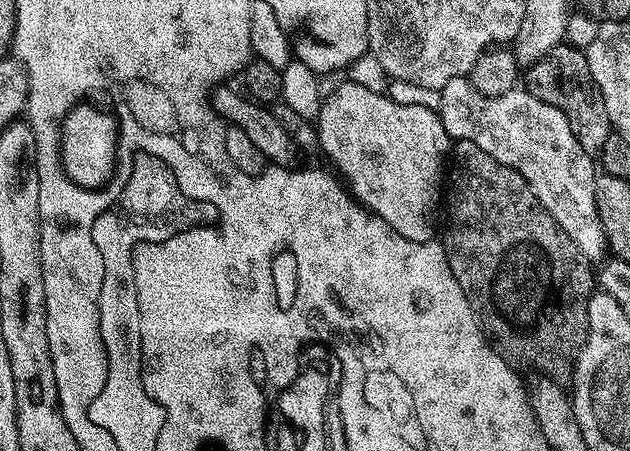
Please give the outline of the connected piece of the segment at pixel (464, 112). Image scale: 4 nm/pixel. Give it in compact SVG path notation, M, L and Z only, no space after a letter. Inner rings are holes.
M464 77L449 81L441 88L437 112L452 140L472 139L480 152L513 168L588 260L604 258L609 244L595 200L597 163L592 152L577 141L561 109L533 97L526 89L490 99L475 90L470 78Z

